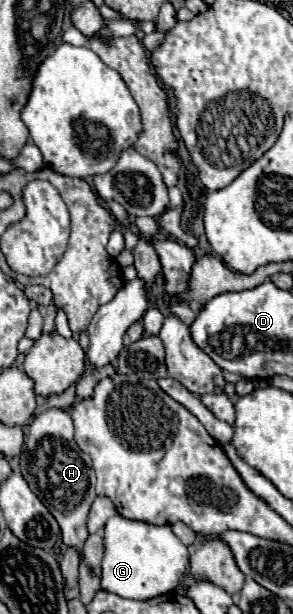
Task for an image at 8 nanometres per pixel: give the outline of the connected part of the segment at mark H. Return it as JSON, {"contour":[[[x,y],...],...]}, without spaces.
{"contour":[[[46,410],[34,416],[28,428],[24,448],[20,452],[20,474],[30,484],[32,492],[50,508],[62,530],[62,540],[68,546],[82,548],[88,538],[86,518],[96,498],[94,492],[94,468],[90,456],[86,456],[74,442],[74,424],[64,410]]]}

